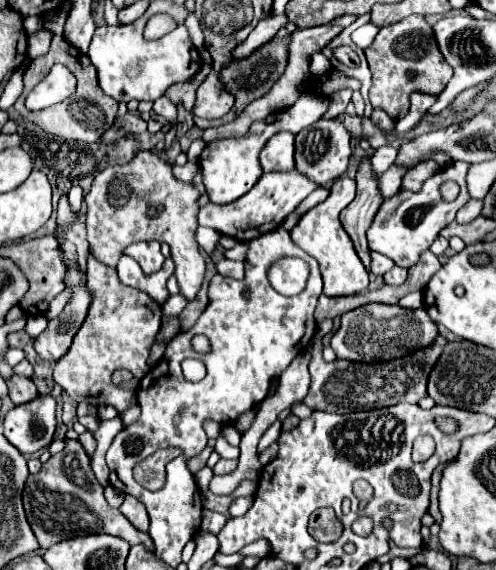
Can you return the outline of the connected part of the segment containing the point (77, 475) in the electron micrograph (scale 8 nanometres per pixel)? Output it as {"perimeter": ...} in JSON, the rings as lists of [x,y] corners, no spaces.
{"perimeter":[[[76,444],[76,454],[56,454],[42,466],[38,474],[32,474],[24,486],[24,510],[28,516],[28,524],[34,536],[40,542],[40,548],[46,550],[62,540],[88,536],[88,534],[112,534],[128,540],[132,546],[142,544],[152,550],[152,538],[146,532],[136,530],[120,510],[108,506],[104,498],[104,490],[96,480],[90,458],[84,454],[84,448]]]}

